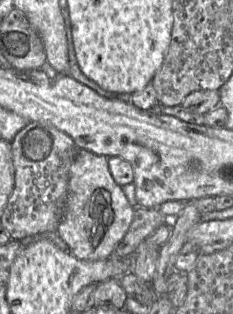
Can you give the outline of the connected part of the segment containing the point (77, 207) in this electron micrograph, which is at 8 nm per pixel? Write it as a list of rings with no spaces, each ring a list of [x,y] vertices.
[[[79,149],[69,170],[68,191],[63,217],[56,229],[69,246],[70,253],[81,260],[109,258],[133,221],[133,207],[109,170],[107,157]]]

